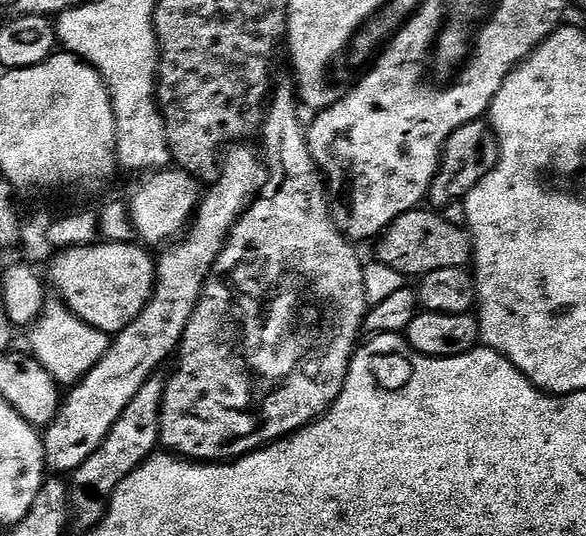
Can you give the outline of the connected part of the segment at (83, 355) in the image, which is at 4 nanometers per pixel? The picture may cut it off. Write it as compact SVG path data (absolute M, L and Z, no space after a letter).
M61 300L47 301L45 310L32 327L32 333L34 335L31 336L30 342L34 345L33 357L66 388L80 381L96 365L112 341L111 335L92 328L87 322L77 318Z

